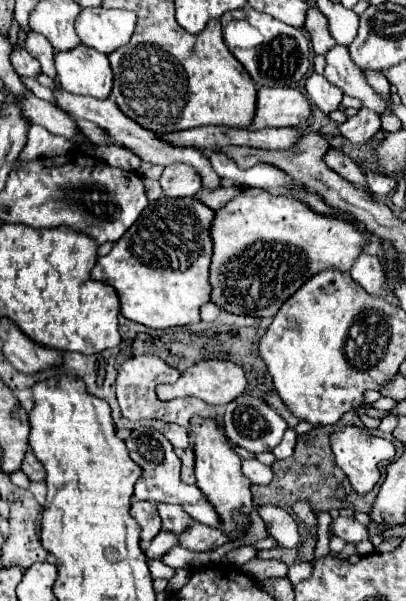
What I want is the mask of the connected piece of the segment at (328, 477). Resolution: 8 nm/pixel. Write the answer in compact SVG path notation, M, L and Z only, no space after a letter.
M349 411L343 415L340 422L344 423L344 426L340 425L328 425L324 427L316 428L308 434L302 434L298 436L298 442L296 442L296 448L294 448L294 454L286 460L278 460L272 470L274 470L274 480L266 486L252 486L252 494L254 494L254 504L260 506L260 504L274 504L274 506L280 506L284 508L286 512L290 513L294 519L298 522L297 516L292 510L292 504L296 500L306 500L312 504L312 510L318 514L318 512L330 512L332 508L352 508L356 512L370 512L372 508L372 502L374 502L379 488L374 488L370 494L356 494L348 482L348 478L344 476L344 472L336 466L334 462L334 456L331 451L329 441L329 431L337 429L337 427L345 427L348 423L352 426L359 428L359 424L362 424L359 416L355 411Z

